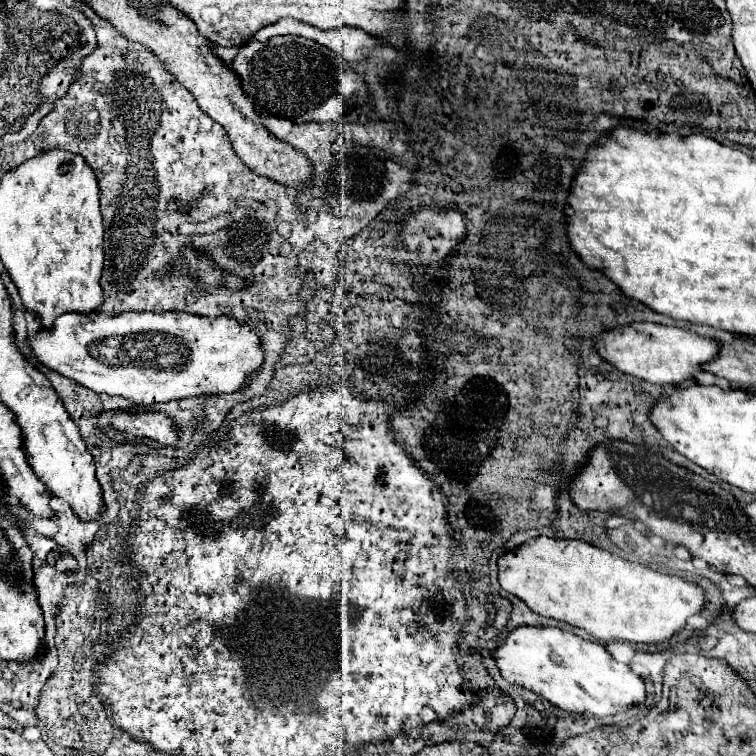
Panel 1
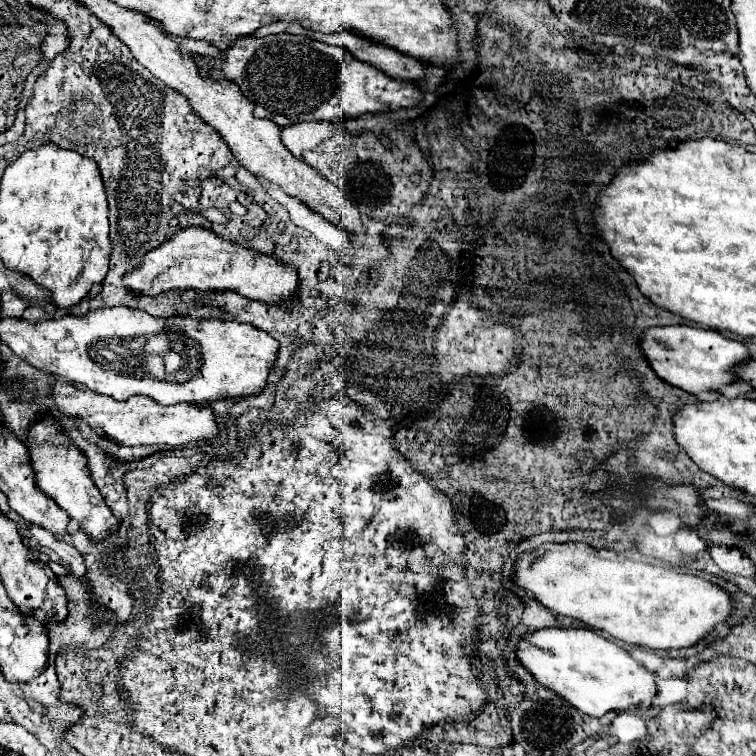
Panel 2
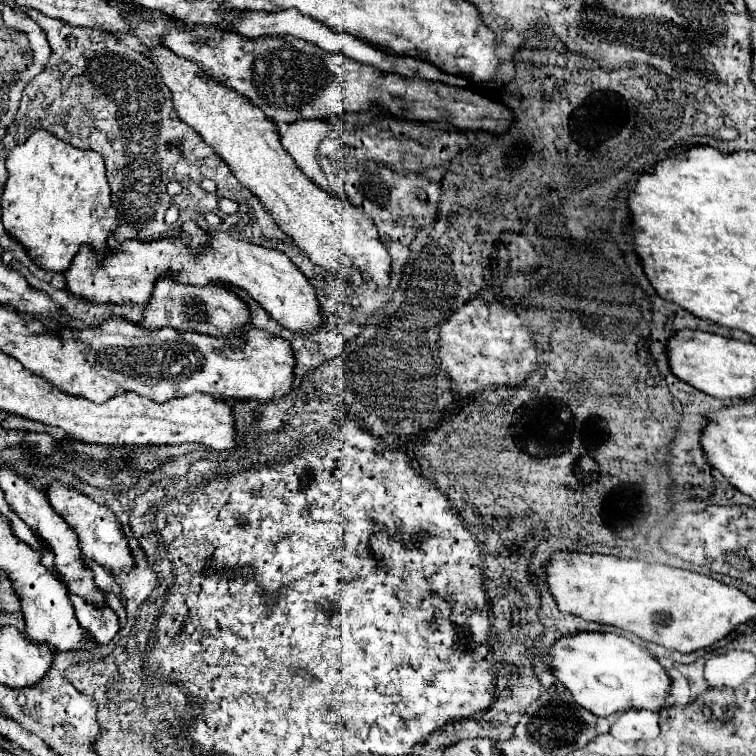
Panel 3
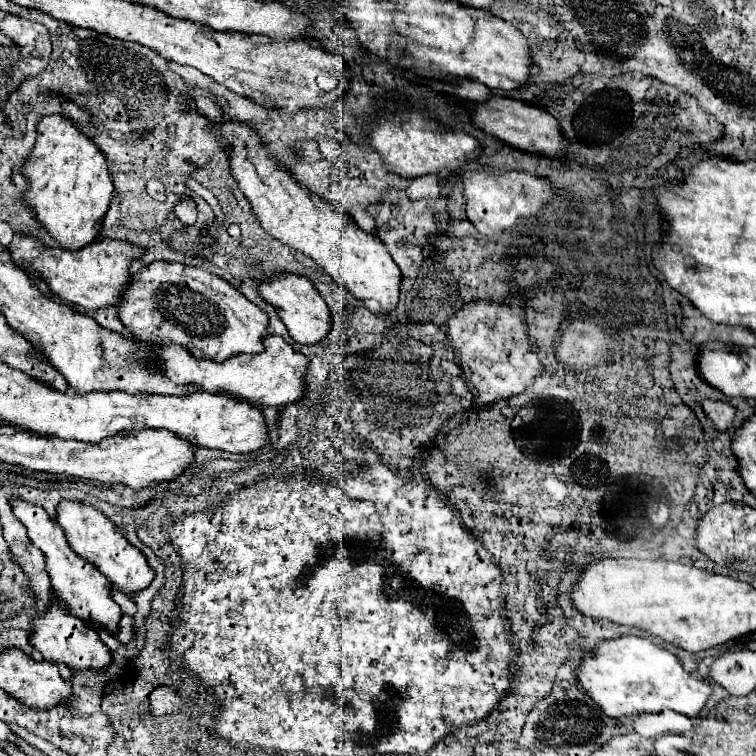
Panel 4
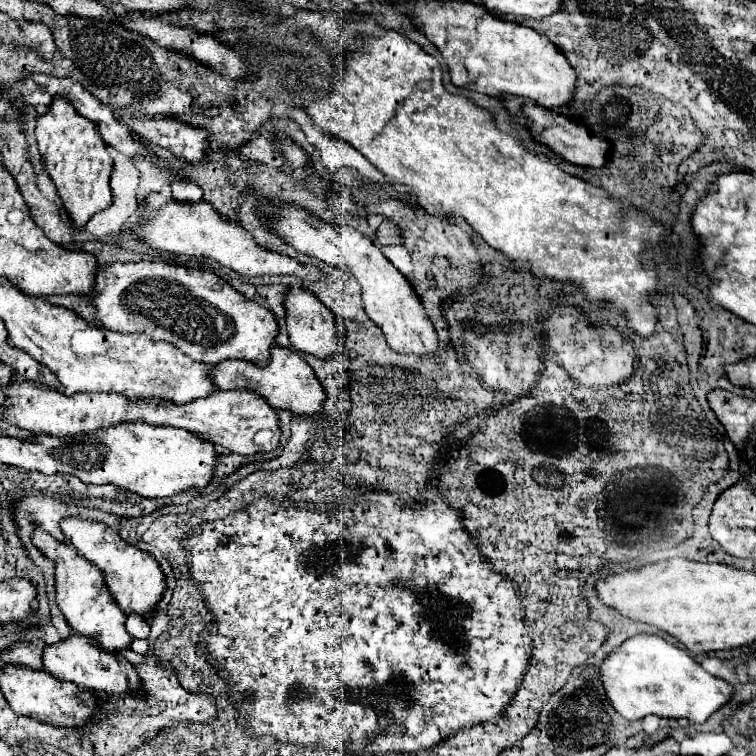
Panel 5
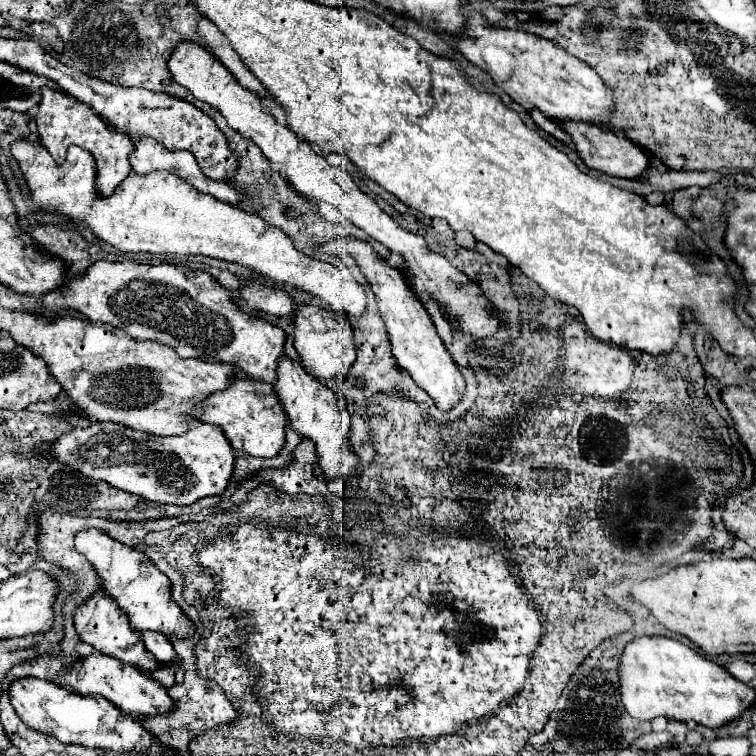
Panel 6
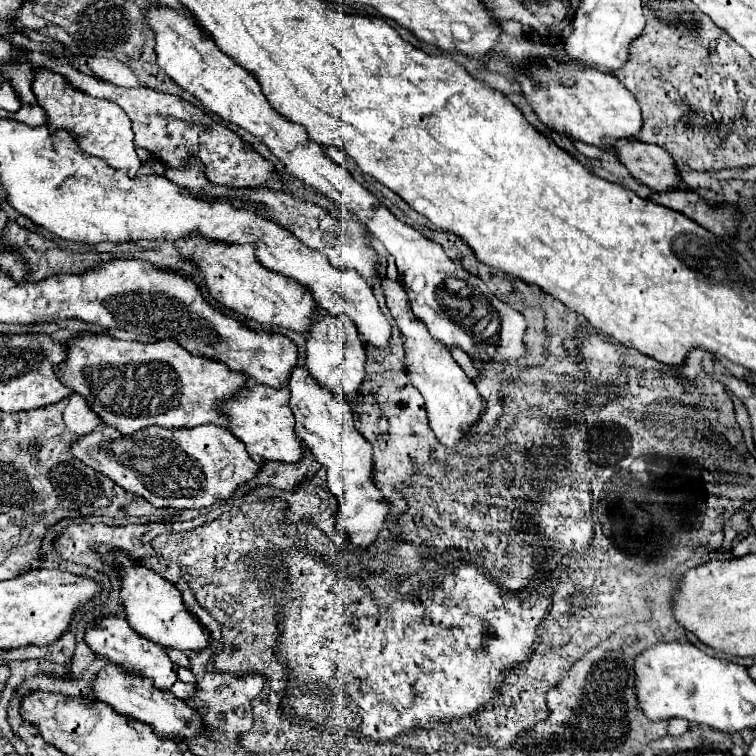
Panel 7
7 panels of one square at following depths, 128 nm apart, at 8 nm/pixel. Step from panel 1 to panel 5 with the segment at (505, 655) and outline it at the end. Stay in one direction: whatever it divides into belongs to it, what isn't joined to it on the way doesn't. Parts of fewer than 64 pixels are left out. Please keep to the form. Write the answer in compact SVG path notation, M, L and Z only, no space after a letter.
M636 634L628 638L614 648L598 668L608 700L626 720L640 720L648 714L656 714L662 718L688 718L690 722L702 724L732 696L732 686L728 682L708 674L692 656L660 636Z

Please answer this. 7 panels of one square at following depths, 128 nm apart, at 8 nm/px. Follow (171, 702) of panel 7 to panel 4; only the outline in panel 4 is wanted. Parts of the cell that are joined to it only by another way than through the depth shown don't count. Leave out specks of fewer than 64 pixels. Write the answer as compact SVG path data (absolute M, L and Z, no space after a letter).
M52 598L52 604L32 622L30 630L30 644L42 652L44 660L54 664L66 664L72 670L102 670L112 662L110 650L102 640L98 638L98 632L94 628L88 628L84 620L72 616L68 608L64 608L64 602L58 598Z

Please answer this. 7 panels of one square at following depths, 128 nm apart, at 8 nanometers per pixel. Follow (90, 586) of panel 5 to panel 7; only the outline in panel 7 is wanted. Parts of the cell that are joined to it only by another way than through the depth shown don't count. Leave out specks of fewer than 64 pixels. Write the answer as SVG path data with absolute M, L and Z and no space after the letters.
M100 616L100 618L96 618L92 624L86 626L84 640L96 656L104 656L106 660L110 660L114 664L124 666L124 670L134 674L134 676L150 678L154 682L154 686L160 688L160 690L168 690L176 682L178 666L168 658L166 650L160 644L154 644L154 642L146 640L144 636L140 636L138 632L134 632L130 628L130 624L120 616Z

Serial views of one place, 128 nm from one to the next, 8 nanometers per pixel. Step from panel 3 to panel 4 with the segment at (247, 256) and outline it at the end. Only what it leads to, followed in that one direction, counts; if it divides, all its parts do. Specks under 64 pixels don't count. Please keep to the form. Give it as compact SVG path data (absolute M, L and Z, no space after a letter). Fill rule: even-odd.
M182 198L178 204L176 204L176 210L174 214L180 218L180 222L184 222L184 226L192 226L196 222L196 204L190 200L190 198ZM14 236L10 244L10 254L12 260L18 266L32 268L36 274L40 274L50 290L60 296L62 300L70 304L78 304L84 310L98 310L98 308L108 308L116 306L124 292L126 286L134 280L132 272L132 262L140 260L142 248L134 246L130 242L120 242L120 240L96 240L86 244L84 248L76 252L68 252L62 248L44 248L36 238L30 236ZM280 274L280 276L268 276L258 284L258 294L276 308L280 320L286 324L290 336L300 344L318 344L328 332L330 332L330 314L328 306L314 288L314 284L306 276L296 274Z

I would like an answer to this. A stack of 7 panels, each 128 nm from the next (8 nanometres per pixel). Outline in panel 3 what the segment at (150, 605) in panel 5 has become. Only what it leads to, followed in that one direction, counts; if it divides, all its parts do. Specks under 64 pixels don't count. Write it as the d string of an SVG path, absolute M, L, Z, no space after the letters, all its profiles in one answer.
M52 480L48 484L46 496L48 496L52 508L56 512L60 512L64 516L64 520L70 524L70 528L78 534L80 550L84 556L90 556L94 562L98 562L106 570L114 570L114 572L116 570L128 572L128 568L134 566L134 558L132 558L132 552L128 548L128 540L122 532L122 524L108 506L96 504L92 498L70 488L68 484L64 484L60 480Z

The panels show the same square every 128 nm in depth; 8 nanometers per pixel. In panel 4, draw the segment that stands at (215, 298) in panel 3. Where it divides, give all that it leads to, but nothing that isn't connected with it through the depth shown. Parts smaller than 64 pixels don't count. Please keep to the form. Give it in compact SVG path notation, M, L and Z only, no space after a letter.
M170 262L146 264L136 272L118 310L122 324L140 340L182 344L196 358L204 356L222 362L236 354L264 350L262 338L266 336L268 316L224 278L204 268Z

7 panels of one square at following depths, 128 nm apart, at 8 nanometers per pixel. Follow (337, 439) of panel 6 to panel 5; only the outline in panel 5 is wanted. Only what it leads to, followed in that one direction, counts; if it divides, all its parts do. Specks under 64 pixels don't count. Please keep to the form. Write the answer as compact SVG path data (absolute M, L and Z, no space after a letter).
M274 344L270 348L270 360L266 366L248 364L248 360L244 360L244 362L242 360L224 360L218 366L214 366L210 378L218 390L238 390L238 388L254 390L254 394L264 398L272 408L290 410L296 416L298 414L308 416L308 414L320 412L322 404L326 400L326 394L324 394L320 382L316 380L316 374L310 368L310 364L302 356L298 356L298 352L294 352L290 348L280 348L278 344Z

